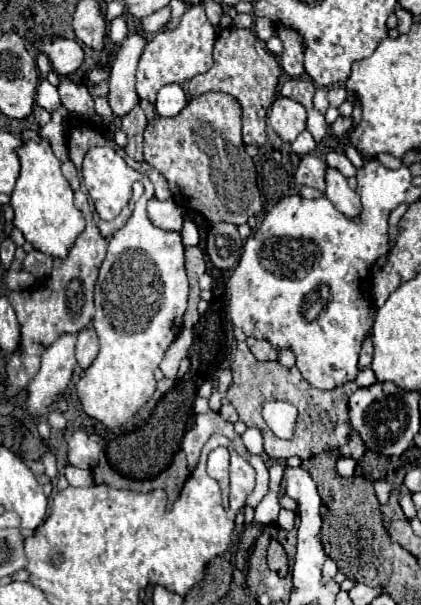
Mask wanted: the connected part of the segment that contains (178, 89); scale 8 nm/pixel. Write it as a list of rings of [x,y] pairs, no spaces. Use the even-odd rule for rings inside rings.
[[[168,84],[168,86],[162,86],[158,92],[156,114],[162,118],[176,116],[186,104],[188,104],[188,100],[186,100],[182,86],[180,84]]]

